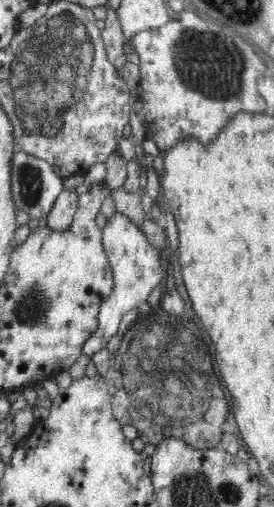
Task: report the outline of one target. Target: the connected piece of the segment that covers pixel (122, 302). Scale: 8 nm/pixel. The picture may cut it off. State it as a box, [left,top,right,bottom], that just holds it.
[83,210,167,357]

